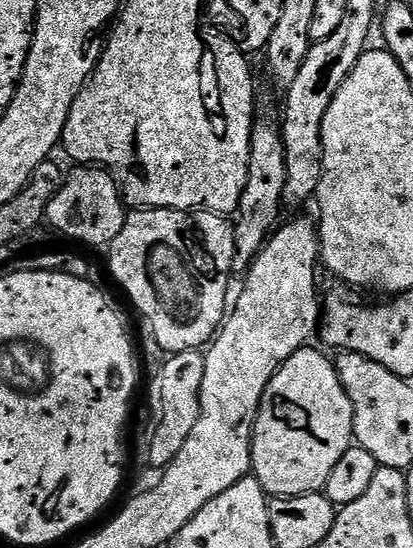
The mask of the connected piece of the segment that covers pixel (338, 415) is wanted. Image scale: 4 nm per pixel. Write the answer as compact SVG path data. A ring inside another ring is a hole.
M302 348L286 359L274 379L270 379L256 416L256 426L252 432L252 473L264 492L272 497L297 497L321 492L338 459L342 459L342 455L346 455L354 443L352 404L336 373L333 358L328 358L327 352L319 353L312 348Z

